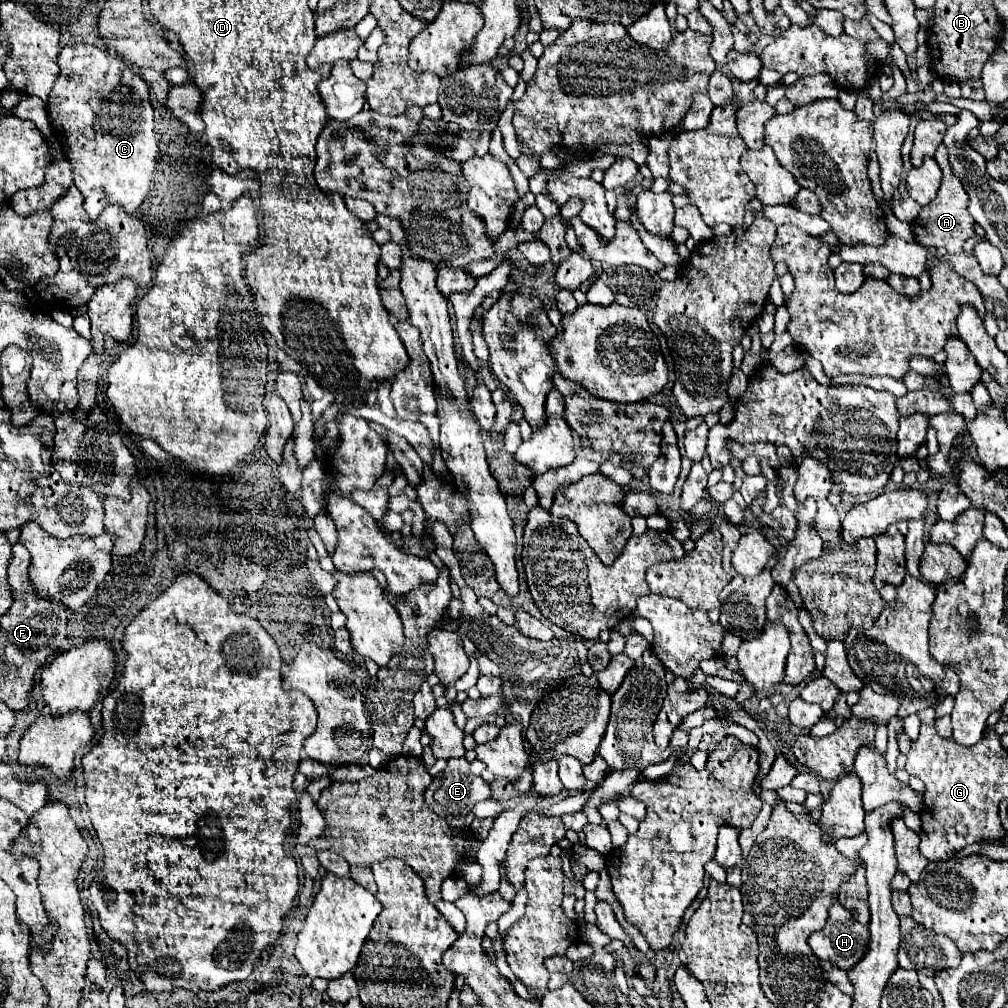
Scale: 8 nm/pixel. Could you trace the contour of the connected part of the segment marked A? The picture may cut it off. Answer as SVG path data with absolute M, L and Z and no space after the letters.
M940 145L936 149L934 159L940 165L944 177L942 177L942 185L940 185L940 191L938 191L938 197L930 205L926 205L926 207L920 209L918 217L912 223L914 239L916 239L916 243L920 243L924 247L946 247L948 253L960 253L962 251L962 245L966 243L966 239L970 239L970 237L976 235L974 233L974 219L968 213L970 197L964 191L962 181L952 173L946 145Z

